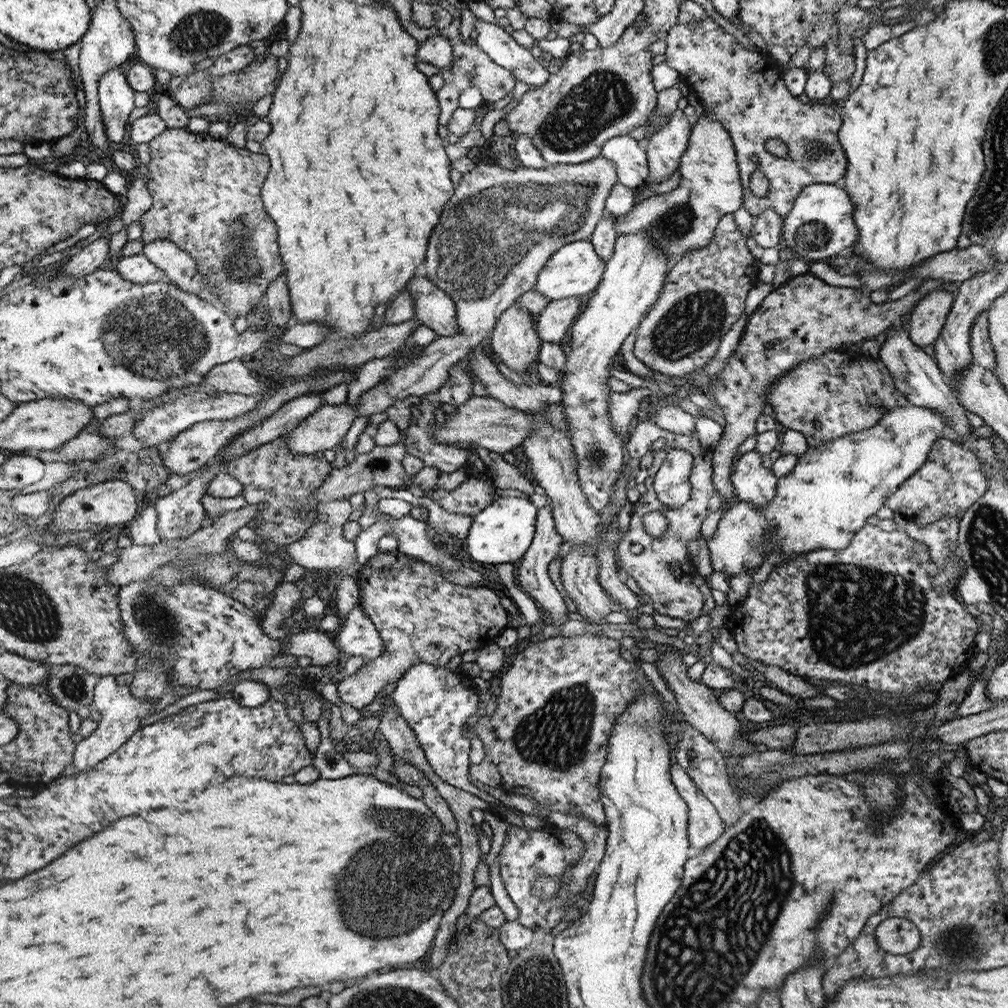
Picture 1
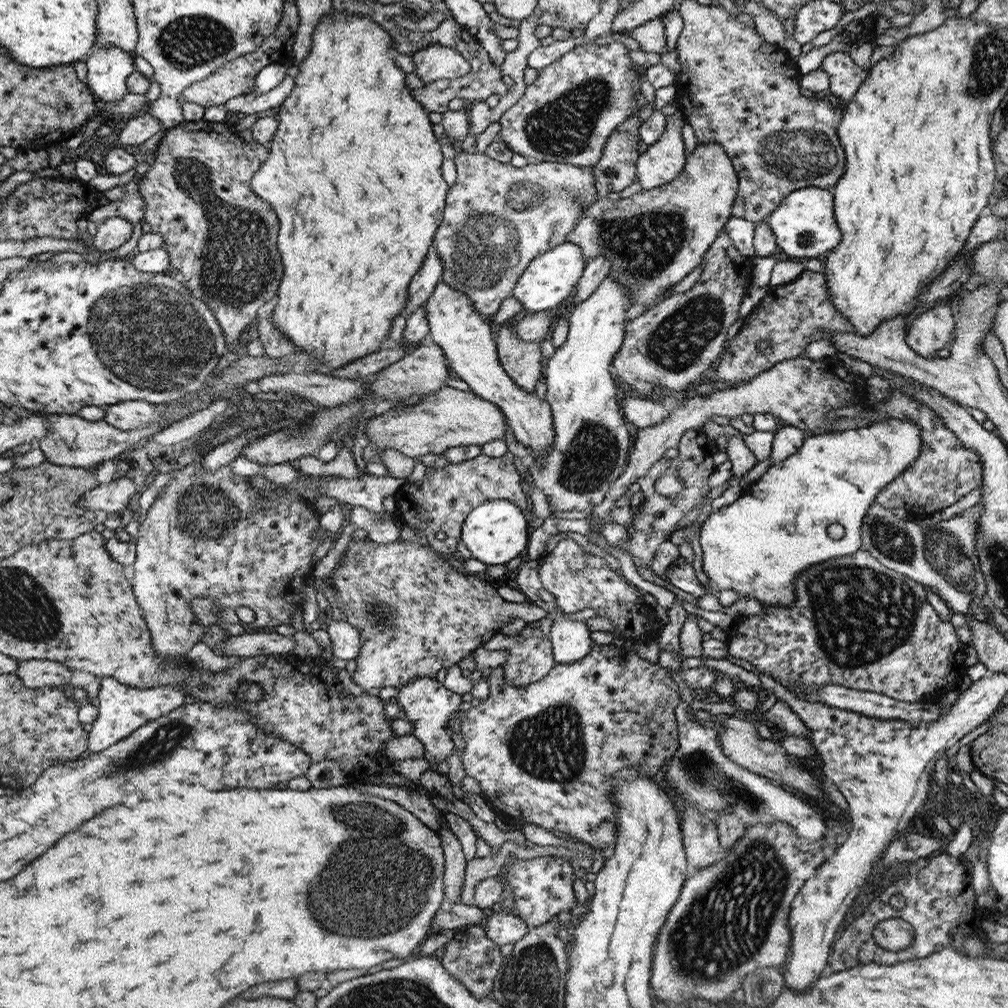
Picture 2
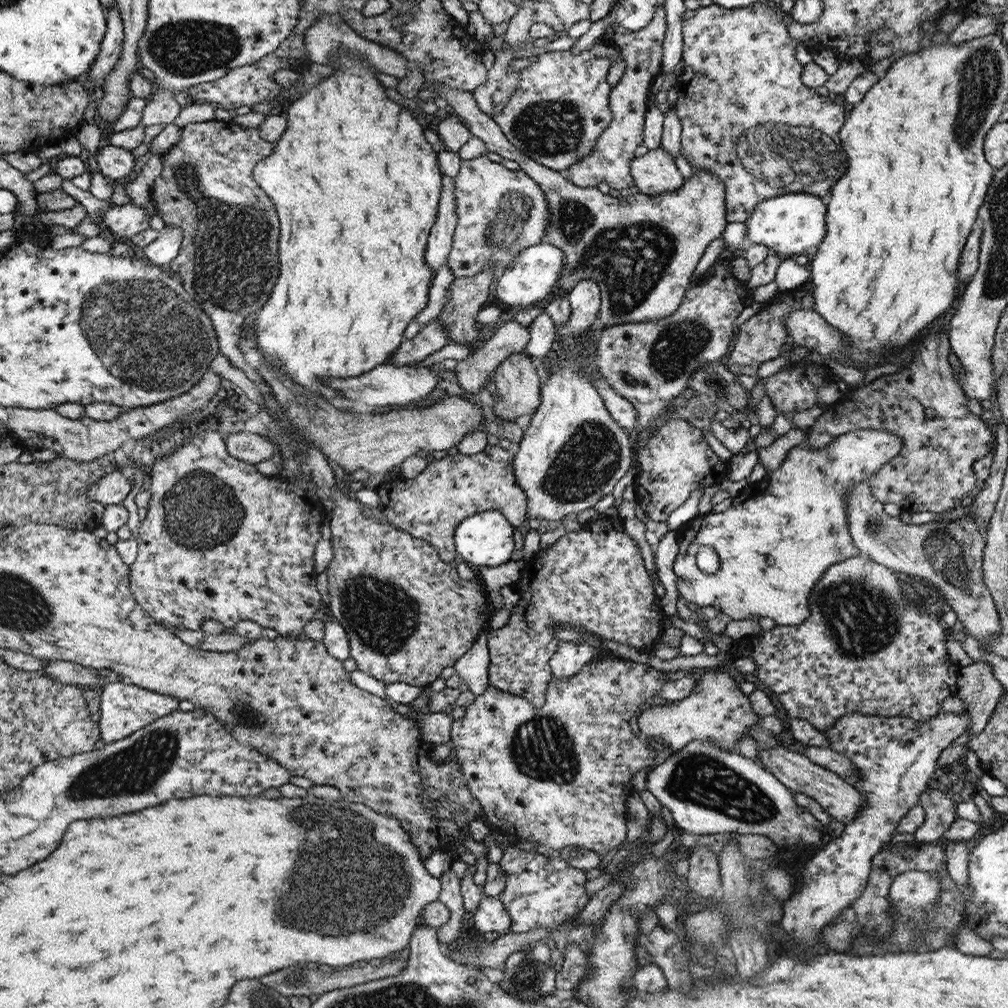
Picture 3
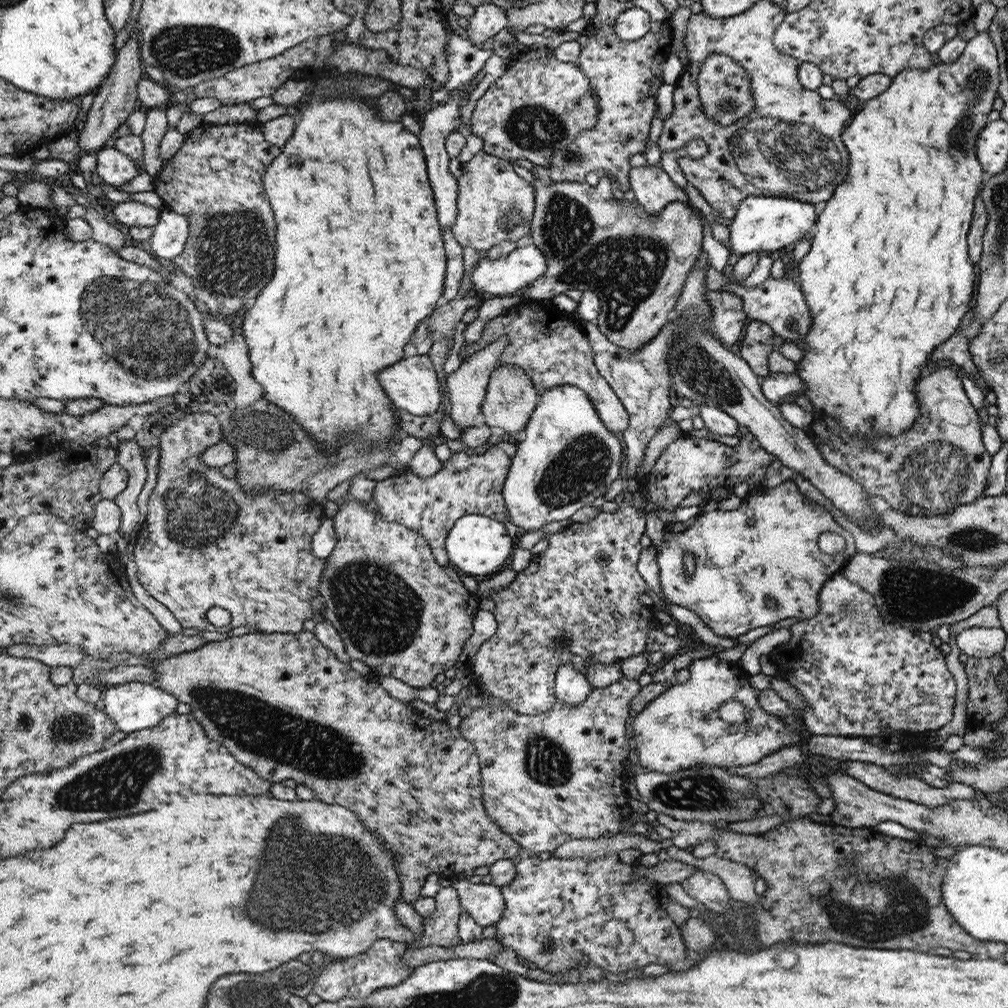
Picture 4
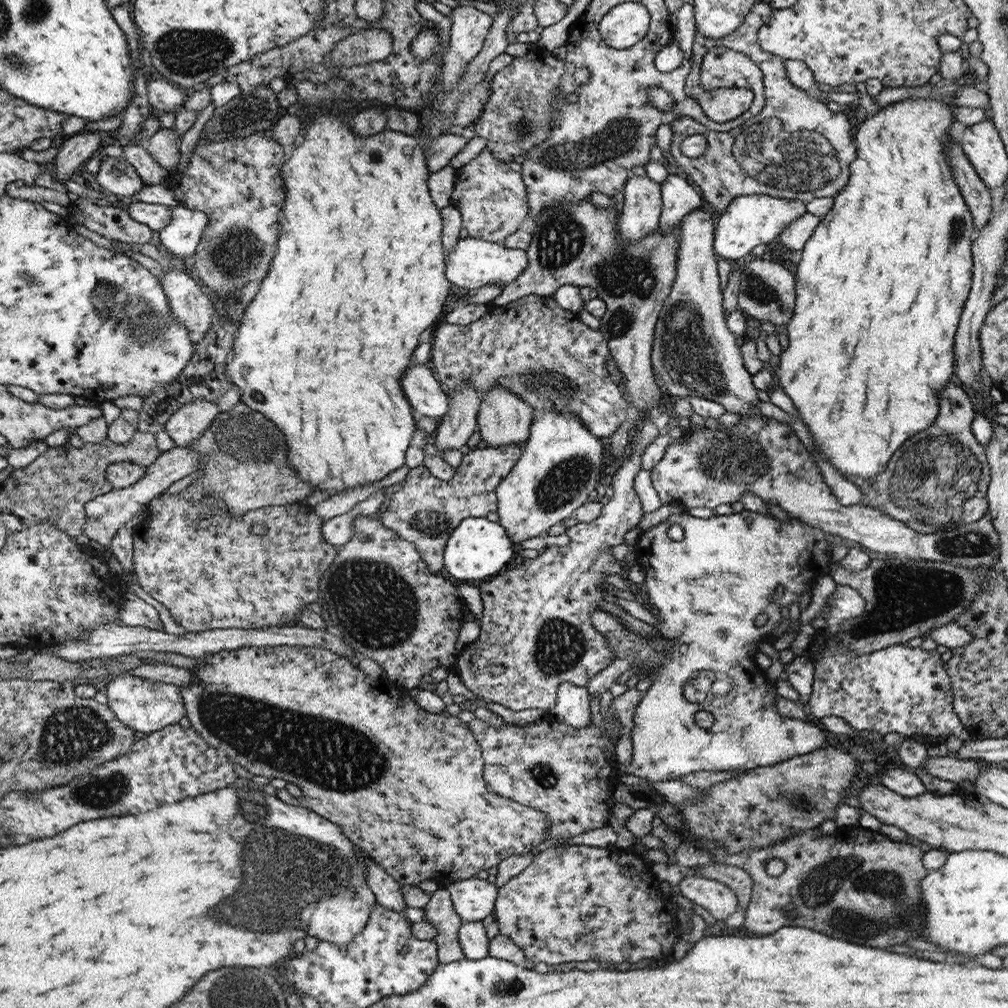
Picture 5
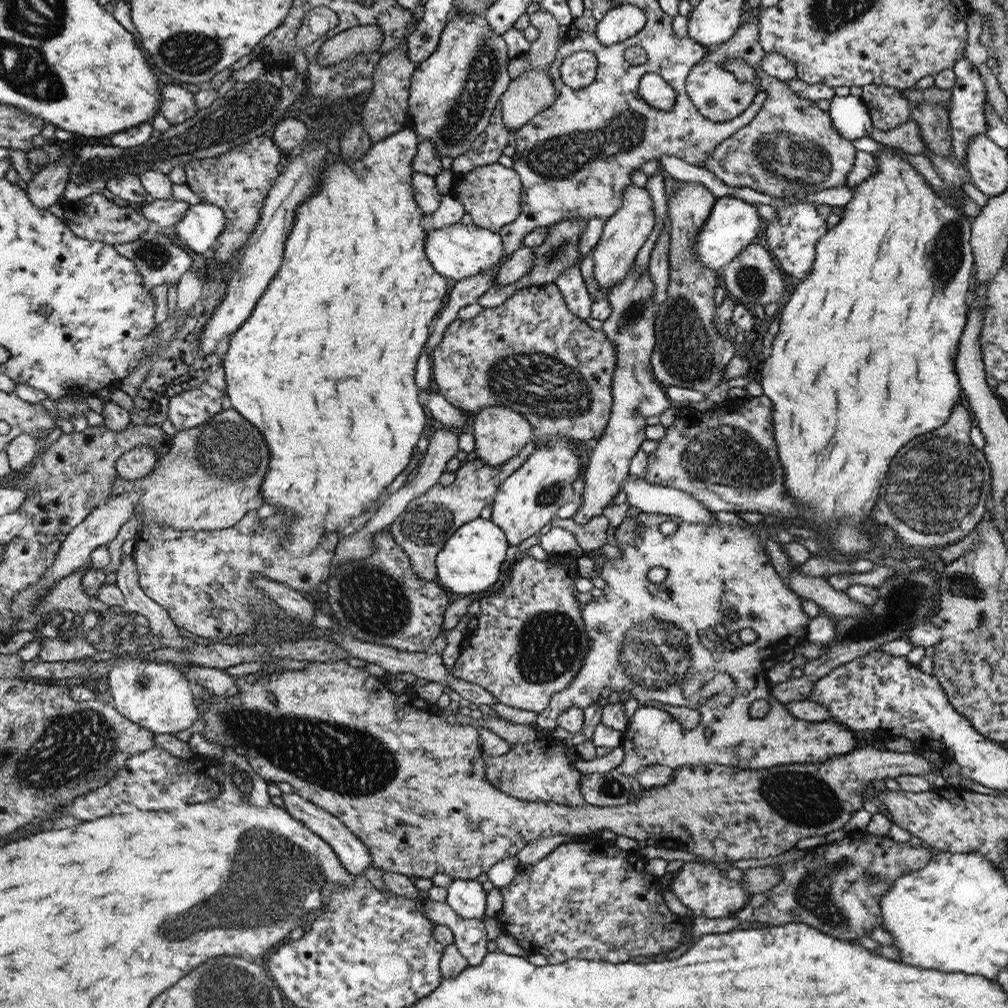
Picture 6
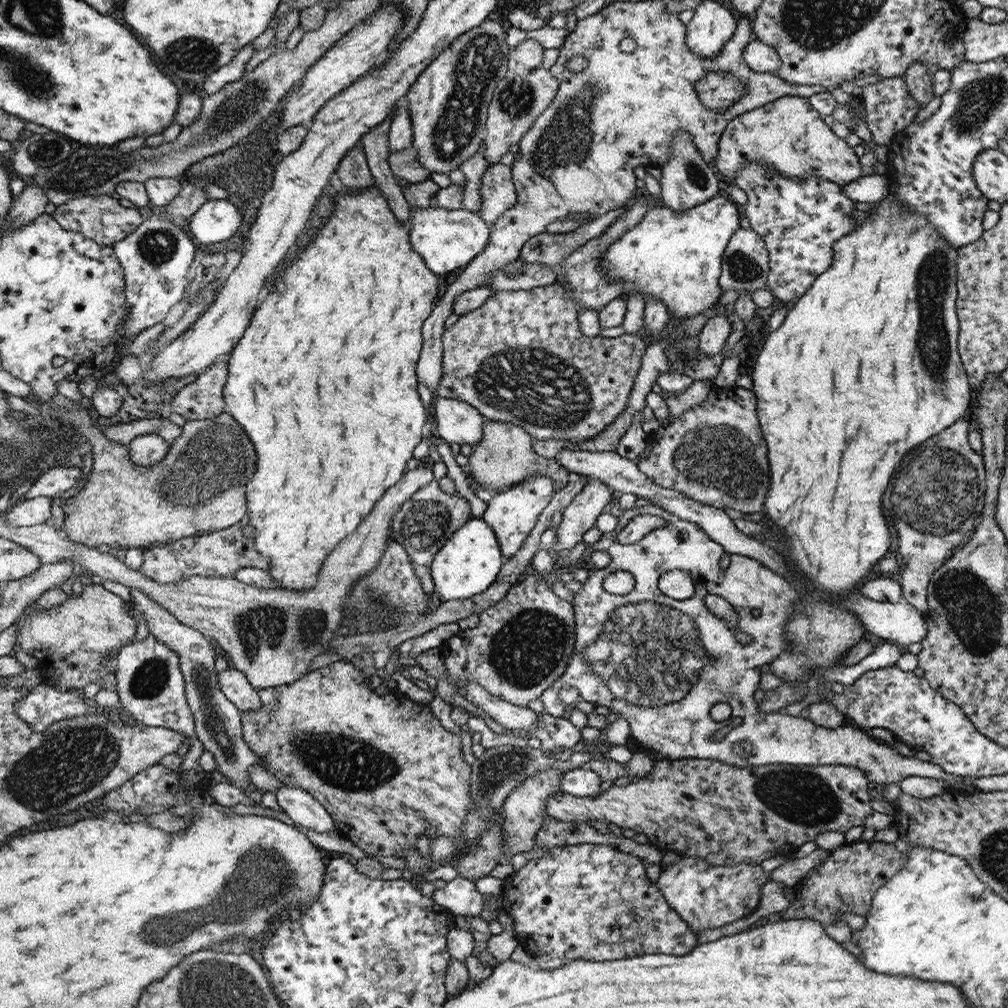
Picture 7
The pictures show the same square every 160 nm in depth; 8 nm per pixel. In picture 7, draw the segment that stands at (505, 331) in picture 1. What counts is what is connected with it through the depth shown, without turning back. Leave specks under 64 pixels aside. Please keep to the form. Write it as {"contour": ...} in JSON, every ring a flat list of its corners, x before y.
{"contour":[[500,421,484,422,481,441,473,446,466,470,469,477,481,484,482,493,489,491,493,495,516,486,536,473,544,473,549,477,552,475,552,487,555,488,555,492,569,482,569,470,566,470,566,467,558,464,556,460,545,459,535,453,535,448,532,448,532,435,525,431,524,427]]}

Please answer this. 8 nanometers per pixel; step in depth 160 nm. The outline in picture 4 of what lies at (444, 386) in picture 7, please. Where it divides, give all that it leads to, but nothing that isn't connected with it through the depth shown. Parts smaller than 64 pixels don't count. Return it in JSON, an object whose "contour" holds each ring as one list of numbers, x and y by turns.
{"contour":[[539,301,537,303,536,310,527,303,520,303,488,321,480,340,468,345,463,360,487,347,488,344,494,343,496,339,508,337,509,344,499,358,498,367,513,364,524,369,533,380,535,387,541,391,562,385,577,386,591,398,603,423,612,432,626,430,626,427,630,426,630,416,626,406,599,372,594,361,594,346,588,340,583,326,575,322,572,313,559,310,553,304,543,305]]}

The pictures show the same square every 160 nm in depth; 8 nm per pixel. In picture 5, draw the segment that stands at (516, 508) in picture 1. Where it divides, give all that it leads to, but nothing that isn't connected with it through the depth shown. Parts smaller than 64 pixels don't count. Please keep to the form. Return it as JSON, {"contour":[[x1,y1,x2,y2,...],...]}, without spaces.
{"contour":[[470,517,464,519,459,527,452,532,451,540,448,540,446,551,444,551,444,570,445,574,453,576,460,583,477,584,481,580,490,580,496,577,500,570,506,570,506,564,514,556,514,544,509,536,506,536,507,530,500,526,500,523,490,521,486,517]]}

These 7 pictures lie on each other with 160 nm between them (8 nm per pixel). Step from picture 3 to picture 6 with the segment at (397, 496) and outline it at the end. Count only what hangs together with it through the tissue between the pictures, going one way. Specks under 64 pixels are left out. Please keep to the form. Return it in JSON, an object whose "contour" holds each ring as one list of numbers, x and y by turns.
{"contour":[[530,441,518,455,497,467,478,458,472,462,466,460,455,472,455,481,450,486,442,486,438,482,423,495,412,500,403,514,390,525,388,532,407,552,411,565,414,566,414,573,424,580,438,582,436,556,444,551,448,540,452,539,463,524,481,518,480,512,488,506,493,506,502,483,527,462,537,446,536,441]]}

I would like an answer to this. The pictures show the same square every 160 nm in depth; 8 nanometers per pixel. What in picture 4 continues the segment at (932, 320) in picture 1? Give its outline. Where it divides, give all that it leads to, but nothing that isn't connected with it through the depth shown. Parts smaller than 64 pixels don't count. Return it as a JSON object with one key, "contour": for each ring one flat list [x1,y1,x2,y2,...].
{"contour":[[936,359,935,365,927,372,922,372,915,382,915,393,917,396,917,402,919,402,919,413,913,425,896,436,882,435,879,439,870,439,868,444,866,439,858,439,857,444,852,440,851,434,840,424,837,424,837,420,826,413,816,412,813,416,811,424,807,428,807,433,811,438,811,441,815,444,815,447,820,451,820,454,824,457,828,464,831,464,834,468,843,472,846,476,852,477,856,482,859,482,869,494,876,494,881,496,892,509,902,512,908,516,915,517,933,517,940,515,949,515,956,507,974,502,978,497,981,497,986,486,988,486,988,469,991,466,992,456,986,452,985,446,982,440,981,418,978,416,977,410,973,407,969,396,963,387,963,382,957,375,957,371,951,366,940,366,938,359]]}

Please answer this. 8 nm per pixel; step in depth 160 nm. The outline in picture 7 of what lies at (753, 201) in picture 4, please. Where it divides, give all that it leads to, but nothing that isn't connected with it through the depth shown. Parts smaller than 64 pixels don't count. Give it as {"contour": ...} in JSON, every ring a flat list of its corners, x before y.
{"contour":[[721,195,681,212,674,212,663,203,662,206,651,205,644,218,634,228,611,244,609,250,603,254,601,267,611,283,625,284,625,291,622,293,625,299,636,290,640,290,645,296,645,302,650,297,663,300,670,319,674,317,675,321,684,322,705,310,714,309,714,305,722,296,723,289,719,285,719,276,723,252,731,236,734,236,740,227,740,209,735,202]]}

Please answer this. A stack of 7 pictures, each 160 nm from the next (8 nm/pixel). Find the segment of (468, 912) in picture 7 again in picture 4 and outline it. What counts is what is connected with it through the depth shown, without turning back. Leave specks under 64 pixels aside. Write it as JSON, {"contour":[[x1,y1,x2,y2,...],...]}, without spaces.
{"contour":[[466,879,454,880,451,886,457,890,463,909,467,910,470,916,483,928,495,925,502,918,505,900,500,887,482,882,475,884]]}

